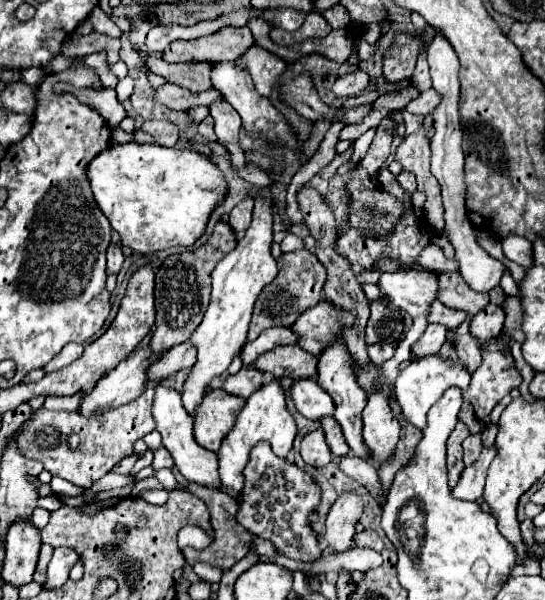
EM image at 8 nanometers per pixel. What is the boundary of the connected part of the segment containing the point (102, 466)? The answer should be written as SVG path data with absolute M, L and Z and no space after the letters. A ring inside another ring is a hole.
M147 389L137 401L121 405L107 417L81 417L79 413L47 409L33 411L31 419L25 421L19 433L19 447L27 457L39 459L51 475L63 477L77 487L89 489L95 481L99 481L105 473L109 473L115 465L119 465L125 457L133 453L135 441L155 429L155 421L151 415L151 399L153 389ZM69 433L81 435L81 443L77 449L69 449Z

